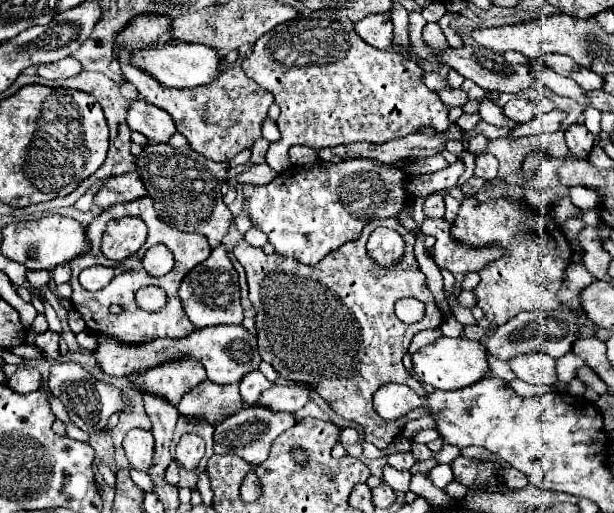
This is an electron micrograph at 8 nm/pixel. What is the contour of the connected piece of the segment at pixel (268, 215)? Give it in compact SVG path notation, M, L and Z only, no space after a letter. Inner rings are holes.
M354 158L340 163L318 160L305 166L292 166L264 186L244 184L242 190L252 222L258 224L258 228L268 236L268 242L276 248L276 254L294 258L302 264L316 264L334 248L342 246L348 240L356 240L362 228L368 224L368 220L388 218L388 216L398 218L410 204L406 178L410 178L406 170L401 170L392 164L386 165L375 159Z

